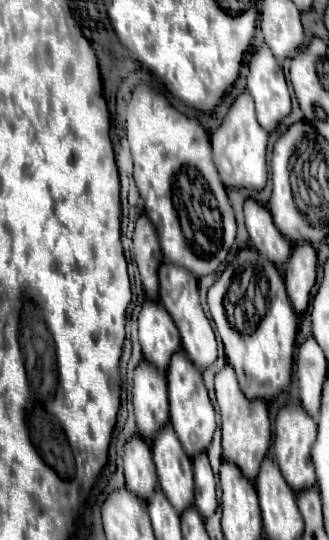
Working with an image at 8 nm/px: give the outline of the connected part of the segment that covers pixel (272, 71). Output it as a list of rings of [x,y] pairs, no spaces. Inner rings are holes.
[[[268,46],[256,50],[248,64],[248,92],[256,102],[256,116],[262,128],[272,132],[278,122],[290,114],[290,92],[282,72]]]

